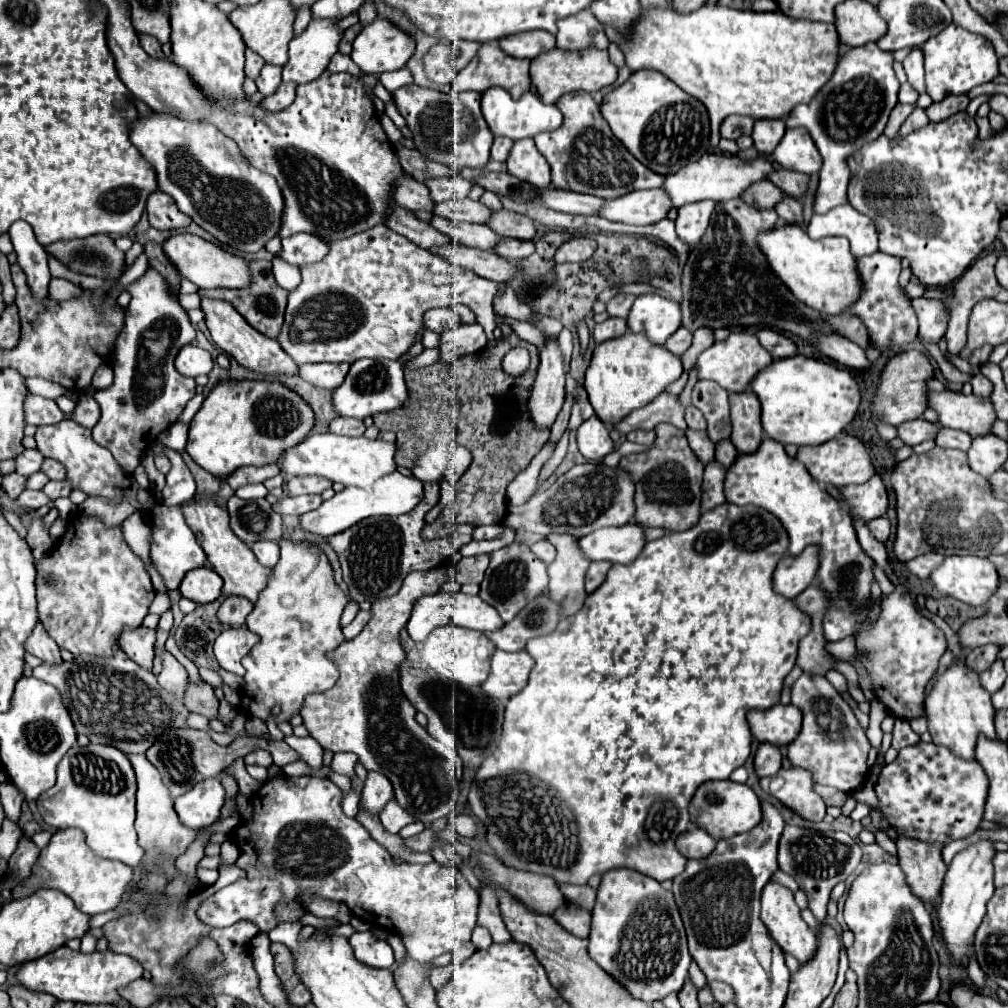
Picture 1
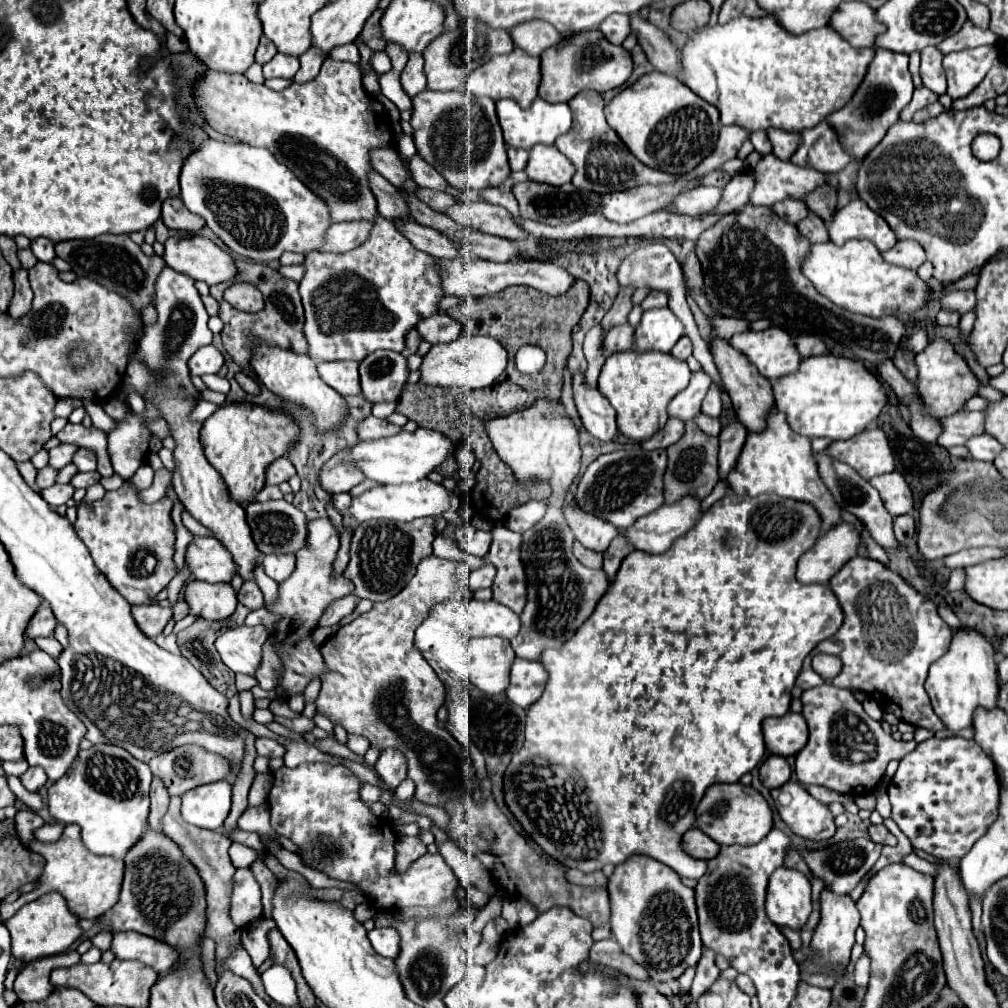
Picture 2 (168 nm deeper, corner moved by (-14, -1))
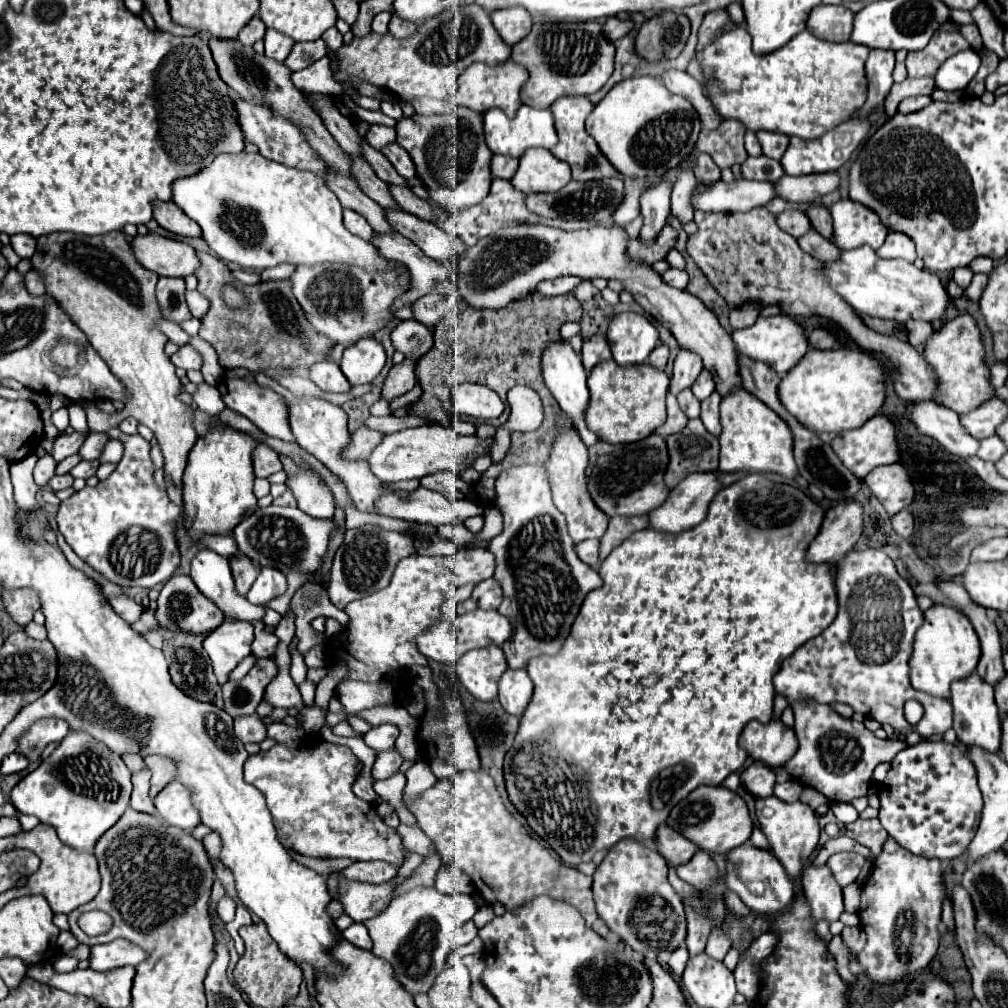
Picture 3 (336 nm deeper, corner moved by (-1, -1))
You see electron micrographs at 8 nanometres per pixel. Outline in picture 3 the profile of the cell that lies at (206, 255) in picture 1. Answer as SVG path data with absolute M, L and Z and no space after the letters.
M148 233L144 237L138 235L132 241L132 251L142 267L164 277L196 275L200 267L200 259L196 257L194 247L156 233Z

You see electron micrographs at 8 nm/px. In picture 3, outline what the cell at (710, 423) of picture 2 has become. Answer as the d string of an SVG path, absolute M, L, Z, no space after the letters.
M682 391L682 395L678 395L678 403L688 419L700 417L700 403L698 403L698 399L694 399L692 391Z

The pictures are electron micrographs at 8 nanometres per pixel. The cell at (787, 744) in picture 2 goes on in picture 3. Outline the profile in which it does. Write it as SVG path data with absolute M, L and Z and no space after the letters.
M772 719L770 723L750 721L740 735L740 745L752 759L762 761L772 769L782 767L798 749L794 729L780 719Z

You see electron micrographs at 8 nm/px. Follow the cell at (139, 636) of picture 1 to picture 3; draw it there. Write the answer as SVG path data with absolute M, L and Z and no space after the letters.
M126 595L110 599L110 605L114 607L114 611L118 611L118 615L122 615L122 619L126 619L126 623L136 623L144 613L144 607Z

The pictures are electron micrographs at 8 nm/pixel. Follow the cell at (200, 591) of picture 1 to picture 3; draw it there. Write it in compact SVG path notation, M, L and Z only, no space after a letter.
M174 575L168 579L168 583L162 587L158 597L158 609L156 617L160 621L162 629L168 631L190 631L190 633L210 633L220 623L224 623L224 613L206 599L198 587L194 587L194 581L188 575Z

